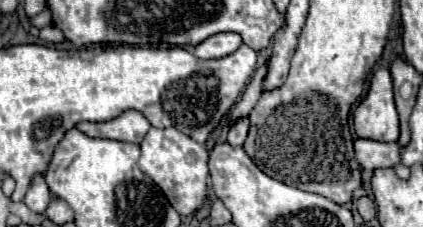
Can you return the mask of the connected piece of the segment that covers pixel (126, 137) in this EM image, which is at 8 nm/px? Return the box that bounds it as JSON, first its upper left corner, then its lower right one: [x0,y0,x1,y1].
[77,111,149,143]

